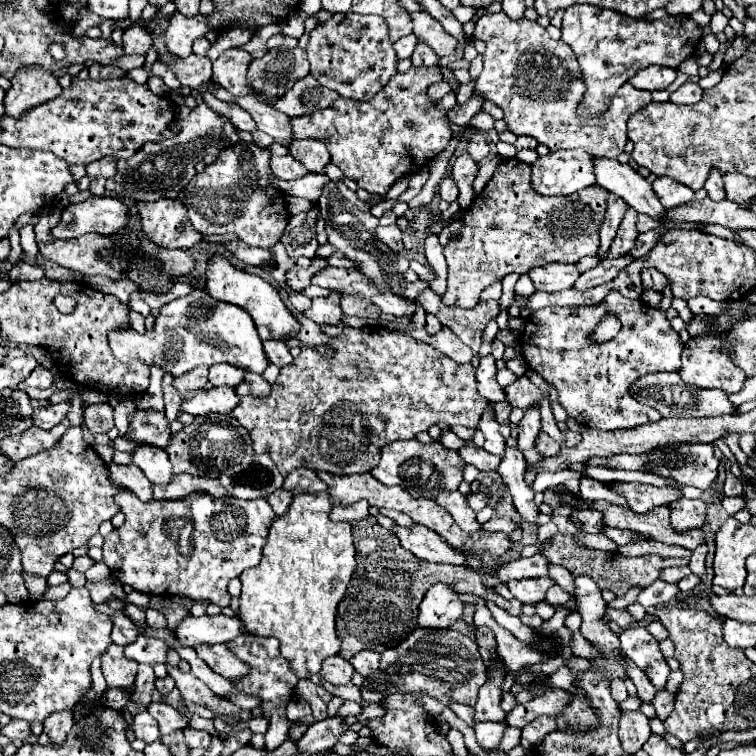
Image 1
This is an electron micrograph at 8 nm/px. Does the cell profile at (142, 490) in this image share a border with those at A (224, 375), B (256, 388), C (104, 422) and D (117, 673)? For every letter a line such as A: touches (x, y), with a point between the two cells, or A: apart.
A: apart
B: apart
C: apart
D: apart

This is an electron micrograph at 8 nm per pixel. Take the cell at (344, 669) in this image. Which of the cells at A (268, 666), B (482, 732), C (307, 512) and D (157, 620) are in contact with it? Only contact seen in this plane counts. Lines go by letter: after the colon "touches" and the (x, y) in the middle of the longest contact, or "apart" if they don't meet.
A: apart
B: apart
C: touches (326, 659)
D: apart

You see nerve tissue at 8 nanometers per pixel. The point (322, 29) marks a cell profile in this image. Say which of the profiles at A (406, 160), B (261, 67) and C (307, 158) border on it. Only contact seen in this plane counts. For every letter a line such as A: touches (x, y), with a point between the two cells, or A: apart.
A: touches (372, 97)
B: touches (308, 61)
C: apart

